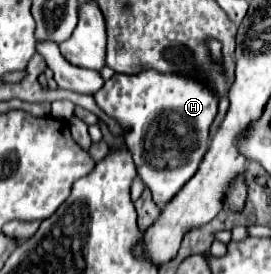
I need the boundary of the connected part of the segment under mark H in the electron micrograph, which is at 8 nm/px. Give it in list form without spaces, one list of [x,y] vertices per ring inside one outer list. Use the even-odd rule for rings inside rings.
[[[141,71],[137,75],[115,73],[97,91],[95,101],[109,117],[129,127],[125,143],[133,155],[137,173],[151,189],[153,201],[163,209],[197,173],[209,147],[209,125],[217,115],[217,95],[195,79]]]

